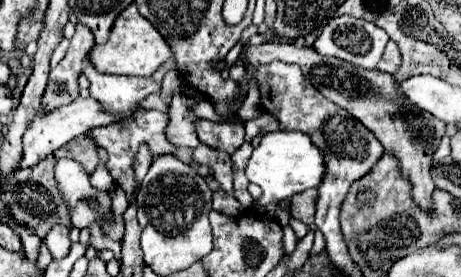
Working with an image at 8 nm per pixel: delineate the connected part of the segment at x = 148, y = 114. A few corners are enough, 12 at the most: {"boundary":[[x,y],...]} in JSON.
{"boundary":[[140,108],[132,122],[94,130],[108,144],[108,172],[128,202],[140,144],[152,158],[176,152],[164,136],[168,114]]}

